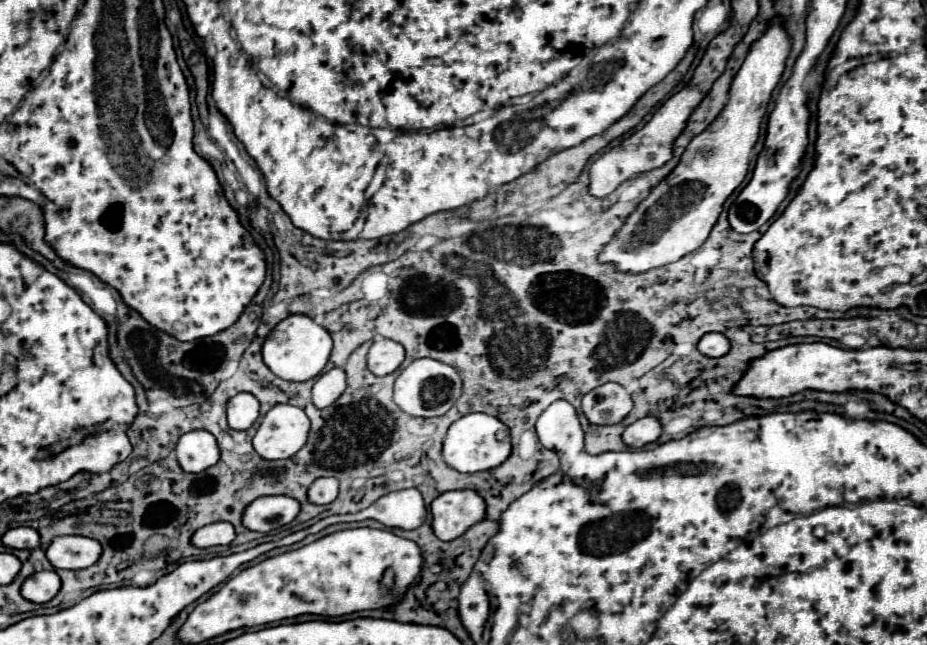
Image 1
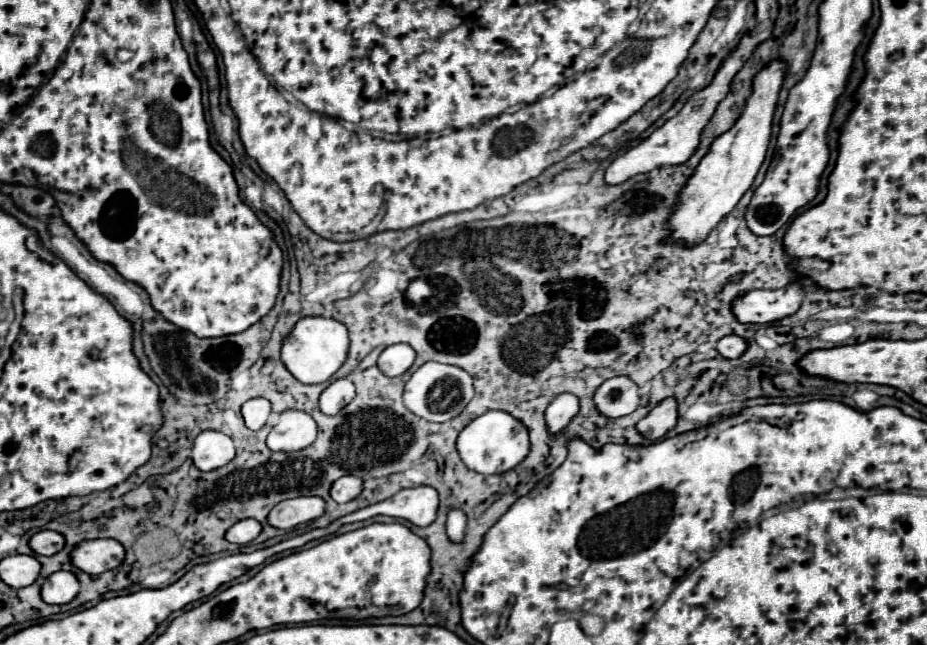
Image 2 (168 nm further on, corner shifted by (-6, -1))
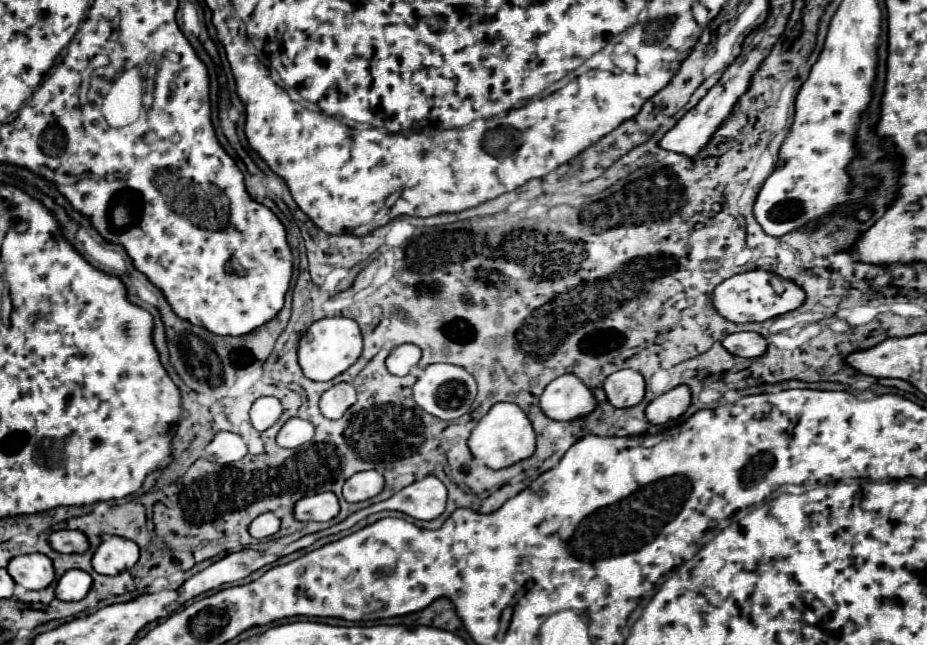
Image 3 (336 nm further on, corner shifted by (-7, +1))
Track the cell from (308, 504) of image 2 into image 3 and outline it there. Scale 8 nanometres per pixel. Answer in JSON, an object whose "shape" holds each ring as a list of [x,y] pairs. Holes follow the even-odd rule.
{"shape":[[[318,493],[302,497],[294,505],[294,519],[298,521],[330,521],[340,511],[338,497],[334,493]]]}

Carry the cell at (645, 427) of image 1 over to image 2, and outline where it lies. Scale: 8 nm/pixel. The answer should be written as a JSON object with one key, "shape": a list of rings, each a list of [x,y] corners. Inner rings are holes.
{"shape":[[[669,397],[669,399],[663,399],[657,407],[653,407],[649,411],[647,417],[643,417],[639,423],[637,423],[637,431],[641,431],[641,435],[645,435],[647,439],[651,441],[657,441],[661,439],[669,429],[675,427],[677,423],[677,399],[675,397]]]}

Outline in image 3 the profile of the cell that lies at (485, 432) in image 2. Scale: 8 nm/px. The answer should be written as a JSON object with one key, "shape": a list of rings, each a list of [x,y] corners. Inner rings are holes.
{"shape":[[[496,403],[474,427],[468,447],[474,459],[478,459],[482,465],[490,469],[506,469],[522,459],[532,457],[536,445],[536,435],[532,429],[532,423],[528,421],[526,413],[514,405],[514,403]]]}

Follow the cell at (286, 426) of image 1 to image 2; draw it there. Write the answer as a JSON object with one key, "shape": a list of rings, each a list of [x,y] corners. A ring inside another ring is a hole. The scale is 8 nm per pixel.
{"shape":[[[285,411],[267,437],[271,451],[299,451],[309,447],[317,437],[317,423],[305,411]]]}

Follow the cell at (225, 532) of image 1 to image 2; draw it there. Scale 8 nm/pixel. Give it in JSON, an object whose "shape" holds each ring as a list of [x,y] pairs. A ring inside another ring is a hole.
{"shape":[[[243,519],[241,523],[235,523],[229,531],[227,531],[227,539],[231,543],[239,543],[239,545],[247,545],[251,543],[255,537],[259,537],[263,525],[257,519]]]}

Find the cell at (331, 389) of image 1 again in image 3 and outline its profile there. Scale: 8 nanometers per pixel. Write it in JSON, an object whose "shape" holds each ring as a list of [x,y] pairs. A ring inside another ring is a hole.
{"shape":[[[338,383],[330,387],[320,397],[320,411],[328,419],[338,419],[344,415],[344,411],[356,403],[356,389],[352,383]]]}

